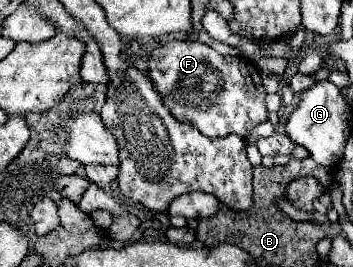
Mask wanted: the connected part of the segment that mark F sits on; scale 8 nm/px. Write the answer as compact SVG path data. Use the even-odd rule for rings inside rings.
M169 41L167 45L157 47L149 59L149 79L153 81L155 91L161 95L163 105L177 121L195 125L207 137L225 137L229 133L249 137L259 123L267 121L265 91L261 79L253 81L253 73L257 73L257 69L251 61L243 57L223 57L199 41Z

